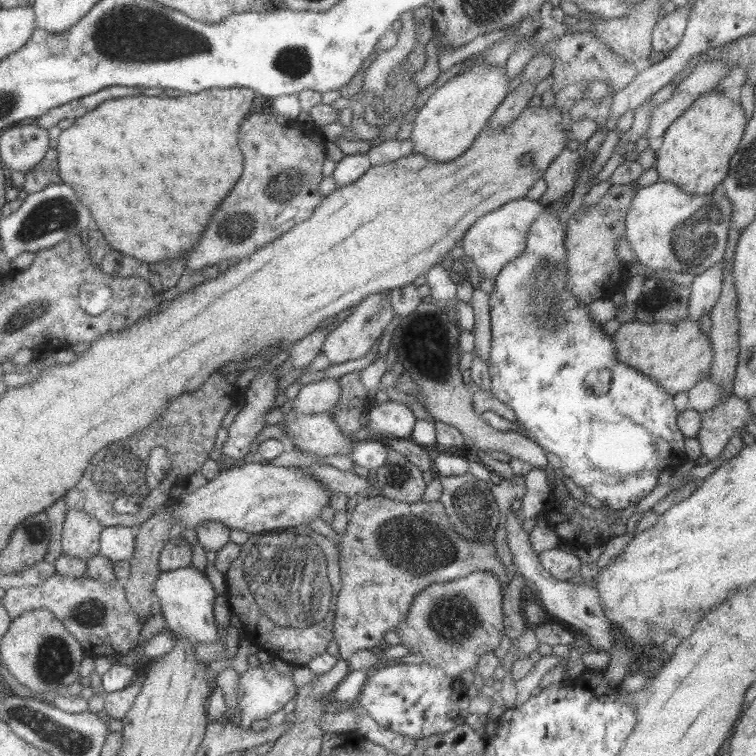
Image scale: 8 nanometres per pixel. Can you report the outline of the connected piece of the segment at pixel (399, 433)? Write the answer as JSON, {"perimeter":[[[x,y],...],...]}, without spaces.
{"perimeter":[[[400,401],[373,403],[362,427],[353,437],[356,440],[368,440],[374,436],[377,440],[388,437],[408,439],[417,419],[413,411]]]}

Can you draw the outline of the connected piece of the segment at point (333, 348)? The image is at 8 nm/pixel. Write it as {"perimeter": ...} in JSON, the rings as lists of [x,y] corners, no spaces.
{"perimeter":[[[378,293],[368,296],[354,308],[354,312],[349,314],[338,327],[327,334],[321,352],[334,365],[364,357],[370,352],[370,348],[378,342],[378,338],[380,339],[386,326],[390,325],[394,315],[389,294]]]}

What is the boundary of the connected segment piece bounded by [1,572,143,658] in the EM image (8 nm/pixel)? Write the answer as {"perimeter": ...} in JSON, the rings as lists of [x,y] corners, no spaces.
{"perimeter":[[[54,573],[47,578],[40,586],[14,587],[5,590],[4,598],[1,603],[9,612],[10,618],[22,616],[30,609],[46,609],[52,613],[68,629],[76,640],[80,643],[82,649],[88,657],[97,657],[98,655],[108,655],[119,658],[121,655],[127,655],[140,644],[140,631],[143,624],[141,618],[136,614],[135,608],[128,602],[125,585],[116,583],[107,585],[99,580],[92,578],[90,575],[81,577],[64,576],[63,574]]]}

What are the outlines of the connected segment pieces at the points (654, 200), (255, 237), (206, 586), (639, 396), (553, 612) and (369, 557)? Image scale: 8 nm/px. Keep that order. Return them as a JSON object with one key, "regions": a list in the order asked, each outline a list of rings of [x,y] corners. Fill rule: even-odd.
{"regions":[[[[658,179],[649,186],[640,187],[634,195],[626,218],[626,239],[632,246],[634,260],[650,269],[702,274],[716,264],[722,263],[732,224],[732,203],[722,183],[708,194],[695,195],[682,190],[677,184]]],[[[258,112],[250,114],[250,118],[242,121],[238,131],[240,150],[246,158],[246,168],[238,184],[232,188],[228,198],[216,210],[208,230],[200,238],[197,246],[187,254],[185,270],[193,276],[194,272],[206,266],[219,265],[221,261],[231,258],[244,260],[258,252],[268,244],[273,244],[276,238],[288,233],[296,224],[312,217],[314,209],[322,202],[323,195],[318,191],[322,182],[322,165],[326,160],[327,140],[320,134],[304,134],[302,130],[294,128],[290,122],[284,122],[274,112]]],[[[192,566],[161,571],[153,588],[154,601],[160,602],[166,627],[183,634],[193,643],[222,641],[217,633],[217,623],[213,613],[214,599],[217,595],[208,577]]],[[[550,203],[538,215],[536,222],[532,223],[528,230],[528,238],[526,238],[527,248],[518,256],[508,262],[500,274],[494,279],[496,286],[489,294],[489,306],[491,309],[491,331],[492,342],[490,352],[489,374],[492,381],[491,393],[501,400],[506,406],[512,408],[516,413],[517,421],[525,428],[533,433],[534,440],[546,451],[553,452],[561,460],[560,475],[570,476],[574,482],[582,487],[585,492],[592,494],[603,505],[609,506],[612,510],[624,510],[629,506],[638,505],[642,498],[650,494],[655,487],[658,487],[658,475],[662,470],[675,470],[689,458],[686,456],[685,448],[687,439],[683,432],[679,429],[677,416],[679,412],[676,410],[673,396],[664,390],[652,378],[644,376],[636,369],[626,366],[618,360],[616,356],[616,345],[613,336],[608,335],[604,330],[603,324],[594,320],[588,312],[588,305],[583,306],[578,302],[578,298],[574,298],[574,294],[568,290],[566,281],[568,281],[568,268],[566,268],[566,248],[565,239],[567,232],[564,231],[564,224],[558,218],[559,214],[553,207],[554,203]]],[[[510,512],[506,517],[505,527],[508,533],[507,543],[513,554],[513,562],[521,573],[532,580],[537,586],[540,603],[550,616],[555,616],[560,621],[568,622],[572,629],[583,631],[583,634],[589,636],[589,646],[592,651],[609,652],[619,636],[616,626],[606,616],[605,610],[601,604],[600,593],[594,582],[588,583],[579,579],[563,581],[554,578],[542,565],[539,554],[533,551],[528,532],[522,529],[521,520],[517,518],[518,512]]],[[[384,495],[366,497],[359,500],[348,519],[347,531],[341,536],[342,550],[338,555],[341,590],[337,595],[333,620],[333,638],[339,646],[340,659],[347,661],[357,650],[378,646],[384,641],[386,632],[397,632],[414,597],[432,583],[453,581],[480,570],[492,572],[504,592],[511,581],[507,568],[497,555],[495,543],[465,539],[453,527],[446,508],[440,502],[394,502]]]]}

